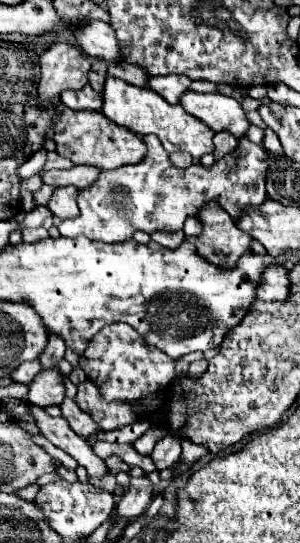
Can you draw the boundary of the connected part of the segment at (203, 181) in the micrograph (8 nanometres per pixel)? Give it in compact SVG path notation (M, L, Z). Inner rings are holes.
M147 134L141 140L147 146L147 154L139 164L101 172L91 188L79 190L79 216L59 224L61 236L75 238L83 234L89 240L123 242L129 240L135 230L143 230L147 234L159 230L177 232L183 228L185 218L195 216L207 202L217 202L231 214L231 218L237 218L243 214L245 206L259 206L267 198L267 152L259 144L241 138L237 150L217 160L211 168L193 164L181 170L171 164L169 152L159 144L157 136Z

